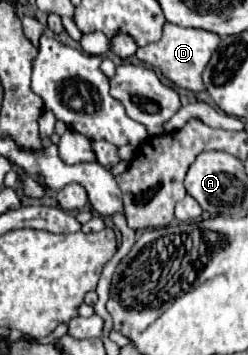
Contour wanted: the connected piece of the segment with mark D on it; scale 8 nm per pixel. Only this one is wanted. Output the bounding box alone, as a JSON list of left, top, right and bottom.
[135,23,221,91]

